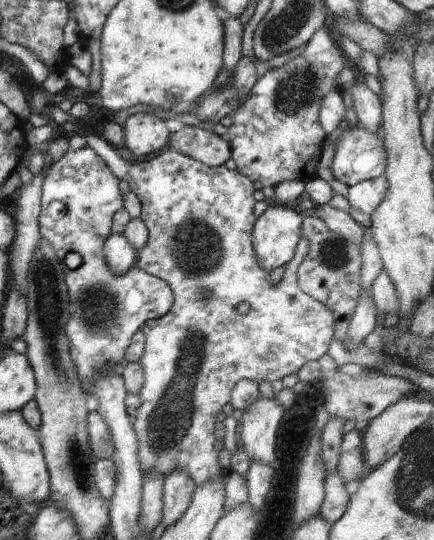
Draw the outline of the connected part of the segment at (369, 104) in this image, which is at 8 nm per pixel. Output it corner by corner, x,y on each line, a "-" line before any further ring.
356,82
348,90
352,96
353,113
364,128
370,132
380,132
380,120
382,120
382,103
364,82

